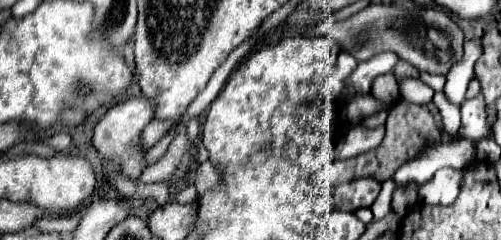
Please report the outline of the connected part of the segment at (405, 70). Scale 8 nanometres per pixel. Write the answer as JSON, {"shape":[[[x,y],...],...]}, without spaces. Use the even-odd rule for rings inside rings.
{"shape":[[[399,61],[397,67],[393,69],[393,73],[395,73],[395,77],[419,77],[419,71],[407,61]]]}

